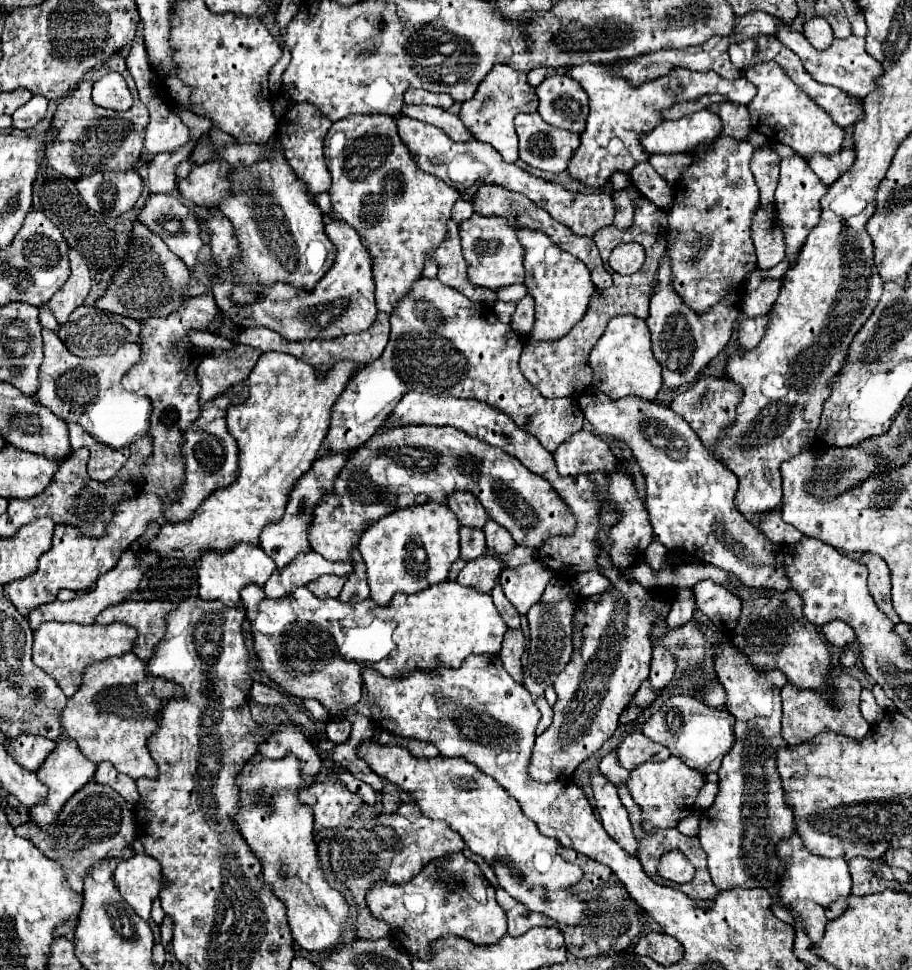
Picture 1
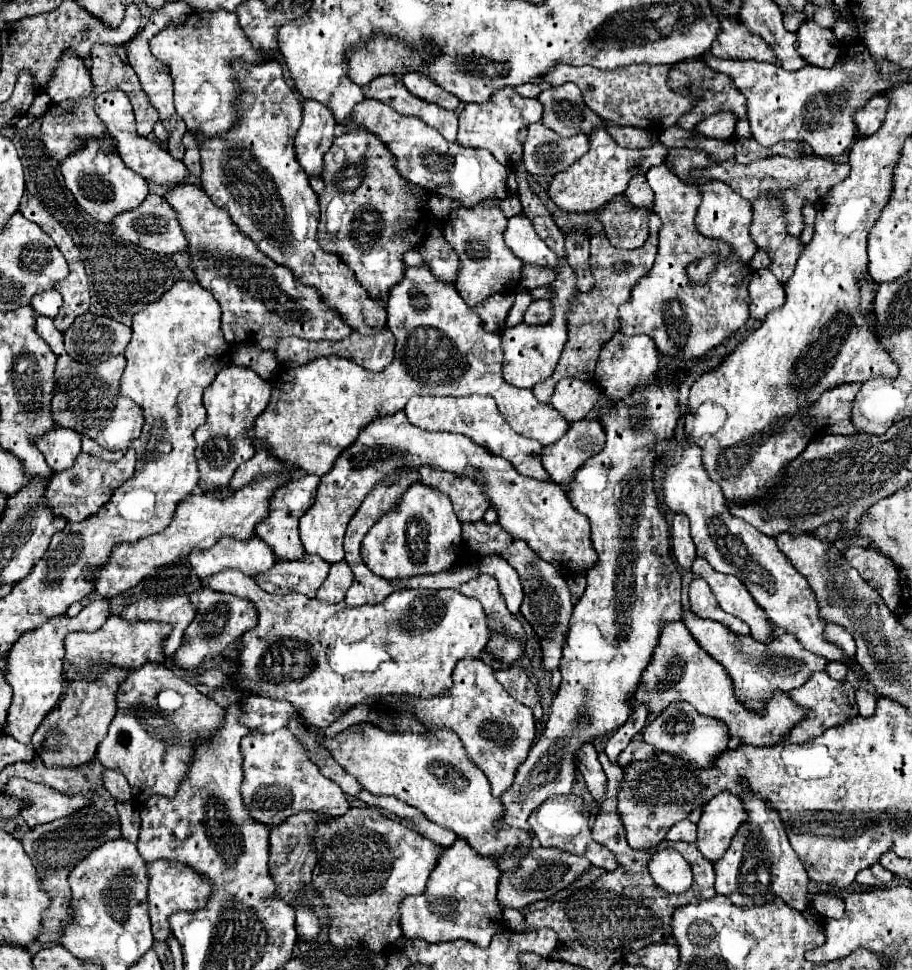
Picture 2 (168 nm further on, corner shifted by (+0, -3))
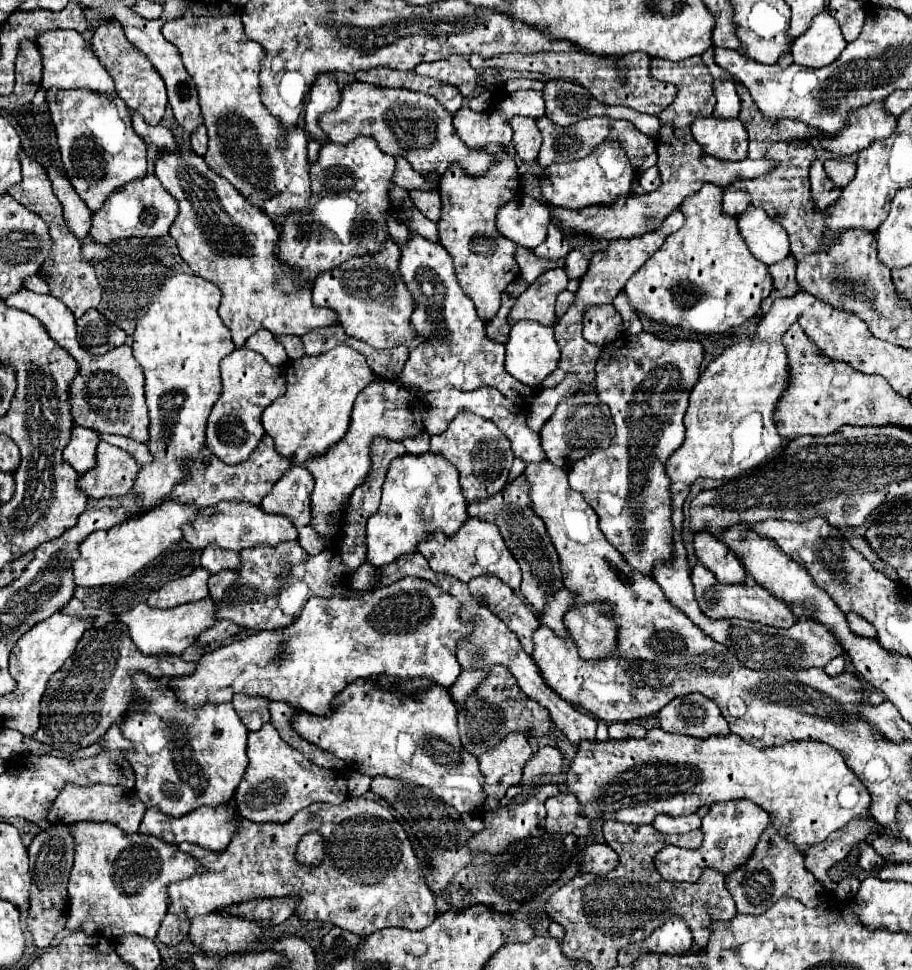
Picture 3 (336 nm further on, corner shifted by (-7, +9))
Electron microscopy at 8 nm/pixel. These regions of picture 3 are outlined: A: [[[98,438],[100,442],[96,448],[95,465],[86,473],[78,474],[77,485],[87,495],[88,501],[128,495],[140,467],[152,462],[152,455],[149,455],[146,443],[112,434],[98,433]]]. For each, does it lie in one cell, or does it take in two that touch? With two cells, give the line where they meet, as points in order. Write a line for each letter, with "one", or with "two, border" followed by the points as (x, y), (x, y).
A: two, border (100, 441), (107, 441), (116, 447), (121, 447), (135, 460), (139, 467)

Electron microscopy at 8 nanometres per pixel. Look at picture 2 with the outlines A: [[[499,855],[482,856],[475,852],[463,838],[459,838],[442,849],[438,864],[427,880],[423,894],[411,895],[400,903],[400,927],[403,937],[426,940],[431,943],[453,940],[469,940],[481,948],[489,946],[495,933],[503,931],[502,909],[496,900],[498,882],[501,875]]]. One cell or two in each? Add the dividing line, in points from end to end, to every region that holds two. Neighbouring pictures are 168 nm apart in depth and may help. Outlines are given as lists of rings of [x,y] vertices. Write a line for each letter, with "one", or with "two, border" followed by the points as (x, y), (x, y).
A: one

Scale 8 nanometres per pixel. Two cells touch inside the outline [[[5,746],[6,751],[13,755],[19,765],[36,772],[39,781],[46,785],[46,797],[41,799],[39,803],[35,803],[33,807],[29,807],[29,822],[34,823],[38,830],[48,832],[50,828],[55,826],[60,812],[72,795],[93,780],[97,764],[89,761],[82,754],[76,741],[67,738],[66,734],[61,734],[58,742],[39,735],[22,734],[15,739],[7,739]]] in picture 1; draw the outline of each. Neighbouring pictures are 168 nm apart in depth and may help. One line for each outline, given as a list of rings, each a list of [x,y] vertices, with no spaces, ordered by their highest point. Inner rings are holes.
[[[22,734],[15,739],[7,739],[6,751],[25,769],[36,772],[43,766],[57,742],[39,735]]]
[[[61,734],[54,751],[50,752],[50,756],[47,757],[43,766],[36,771],[39,781],[47,787],[47,794],[39,803],[35,803],[33,807],[29,807],[29,822],[34,823],[38,827],[38,830],[48,832],[50,828],[55,826],[60,812],[67,805],[67,801],[70,800],[72,795],[82,789],[86,783],[93,780],[96,768],[97,764],[89,761],[82,754],[76,741],[67,738],[66,734]]]

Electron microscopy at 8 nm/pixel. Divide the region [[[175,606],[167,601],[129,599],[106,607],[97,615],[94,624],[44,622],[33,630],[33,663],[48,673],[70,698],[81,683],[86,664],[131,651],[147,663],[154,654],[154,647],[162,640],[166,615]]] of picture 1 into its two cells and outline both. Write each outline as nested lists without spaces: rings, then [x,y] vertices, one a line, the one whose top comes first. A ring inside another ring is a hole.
[[[127,600],[106,607],[95,618],[101,625],[124,623],[133,627],[137,636],[132,652],[144,663],[154,654],[154,647],[162,640],[165,618],[175,609],[175,604],[159,600]]]
[[[44,622],[33,630],[33,663],[48,673],[68,698],[78,689],[86,664],[133,650],[137,632],[124,623],[83,625],[74,622]]]

